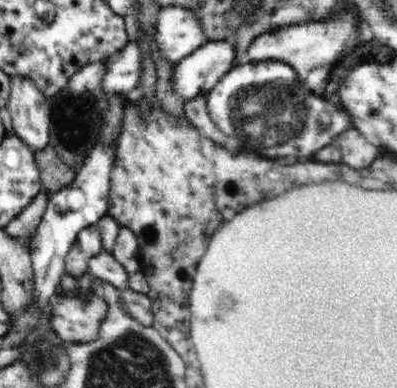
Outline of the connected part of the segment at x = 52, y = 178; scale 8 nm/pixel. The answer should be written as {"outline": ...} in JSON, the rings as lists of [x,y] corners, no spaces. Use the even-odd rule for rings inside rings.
{"outline":[[[46,146],[40,151],[33,151],[33,154],[44,190],[50,194],[56,193],[72,184],[77,171],[64,164],[52,147]]]}

